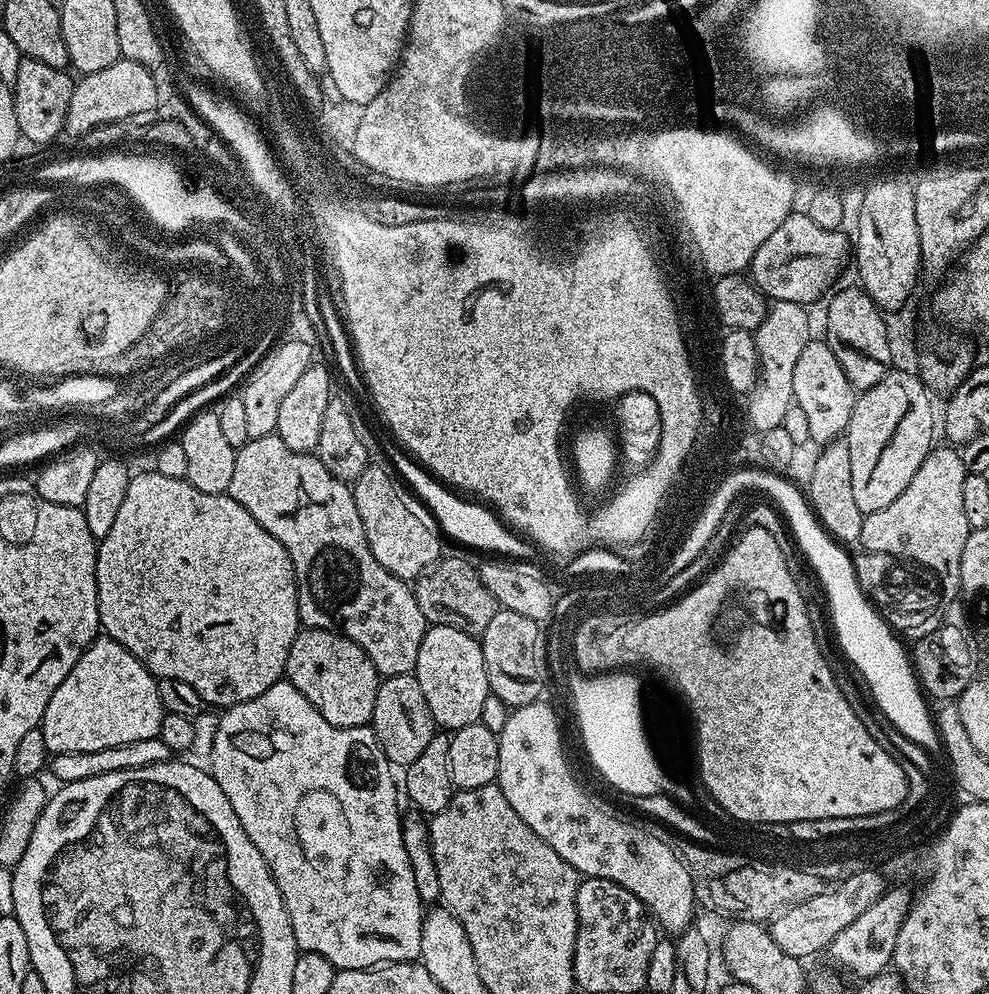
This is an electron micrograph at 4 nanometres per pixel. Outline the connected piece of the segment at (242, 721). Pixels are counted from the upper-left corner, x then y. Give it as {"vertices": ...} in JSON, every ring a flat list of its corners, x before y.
{"vertices":[[282,678,270,686,258,698,236,704,232,708,223,709,219,713,220,721,216,724,216,733,212,736,212,776,222,786,222,794,230,798,230,806,234,806,234,814,238,814,238,822,242,822,242,830,258,846,258,854,266,862,278,890,282,894,282,902,286,906,286,914,290,914,290,926,294,930,296,946,300,952,322,954,322,958,330,958,337,970,358,970,374,968,385,964,403,964,412,962,420,955,422,946,422,922,425,905,418,898,418,886,414,886,414,870,410,870,410,862,406,858,406,846,402,842,402,807,396,801,398,796,398,780,392,777,393,765,389,764,378,738,371,727,339,728,330,726,318,710,287,678]]}

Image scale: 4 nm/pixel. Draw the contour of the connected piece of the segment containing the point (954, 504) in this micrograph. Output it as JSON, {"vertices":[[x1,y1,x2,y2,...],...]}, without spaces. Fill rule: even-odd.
{"vertices":[[933,447,926,462,918,466,918,474,914,474,910,486,906,486,906,490,902,490,902,494,898,494,898,498,894,498,894,502,886,506,886,510,865,515,859,547,864,552,869,552,871,548,884,548,884,552,904,552,904,556,916,556,916,560,924,560,924,564,932,564,932,568,936,568,936,572,944,576,944,588,948,588,948,593,959,597,961,595,962,550,966,547,966,538,970,531,962,507,962,482,966,469,955,447,943,447]]}

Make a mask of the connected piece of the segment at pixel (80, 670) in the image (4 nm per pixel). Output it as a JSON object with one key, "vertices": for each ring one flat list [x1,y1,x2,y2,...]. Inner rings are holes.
{"vertices":[[97,635,92,645,78,658,78,662,74,662,74,670,66,674,62,686,54,690,46,706,42,729,49,753,106,750,106,746,122,746,126,742,159,736,165,711,156,682,157,677,148,672,146,666,142,666,142,662,138,662,138,658,130,654,130,650,126,650,109,636]]}

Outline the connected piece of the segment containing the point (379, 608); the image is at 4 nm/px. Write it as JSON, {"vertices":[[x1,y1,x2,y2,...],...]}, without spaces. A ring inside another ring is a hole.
{"vertices":[[275,434,252,438,246,446,236,449,234,474,230,477,227,495,232,496,238,506,246,506,258,526,270,530,270,534,286,546,286,554,290,554,290,562,294,562,298,614,304,628,341,632,366,650,366,658,374,662,381,677,415,673,418,646,422,646,422,638,428,633,429,622,418,608,413,589,387,572,382,562,374,558,370,542,366,542,366,530,362,530,362,518,358,518,358,506,354,506,351,487,334,478,334,474,322,466,319,456,290,450]]}

